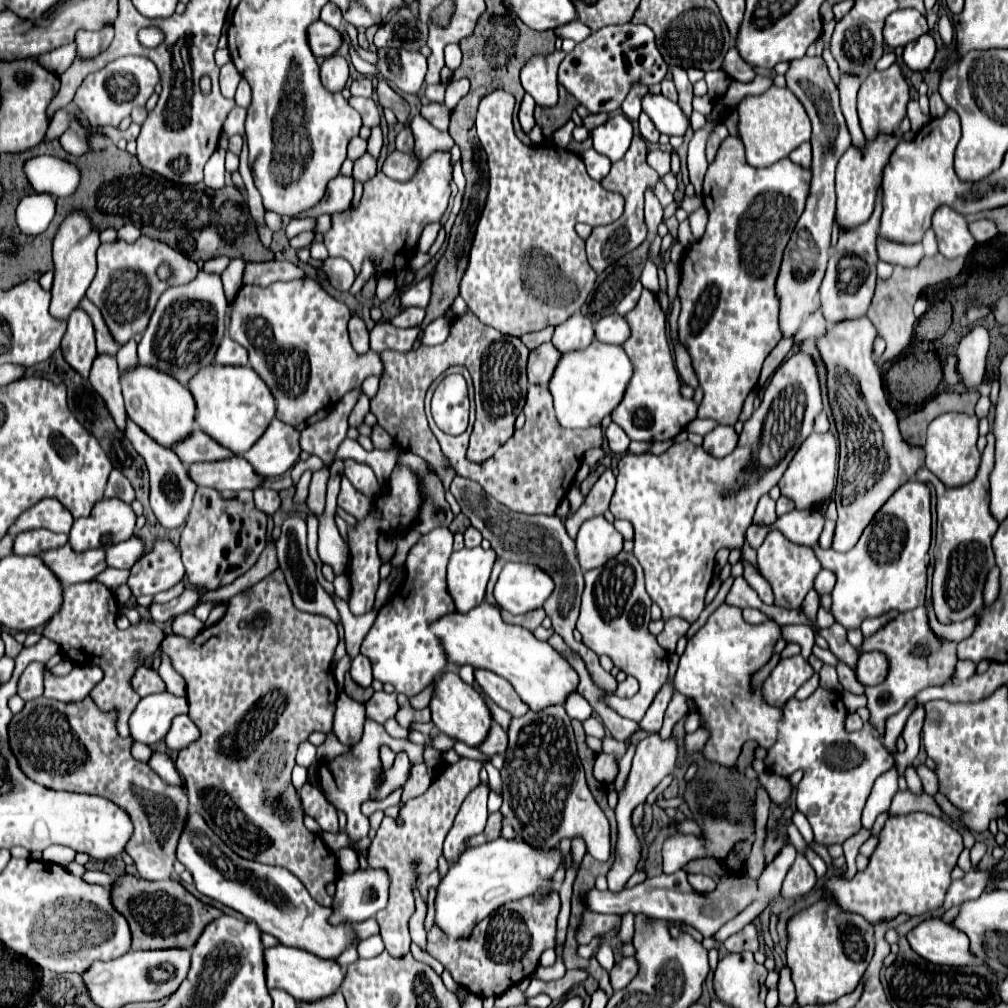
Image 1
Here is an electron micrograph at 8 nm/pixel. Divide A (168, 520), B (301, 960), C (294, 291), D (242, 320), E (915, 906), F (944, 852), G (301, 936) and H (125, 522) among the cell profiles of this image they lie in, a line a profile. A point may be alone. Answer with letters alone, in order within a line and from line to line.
A
B
C D
E F
G
H

